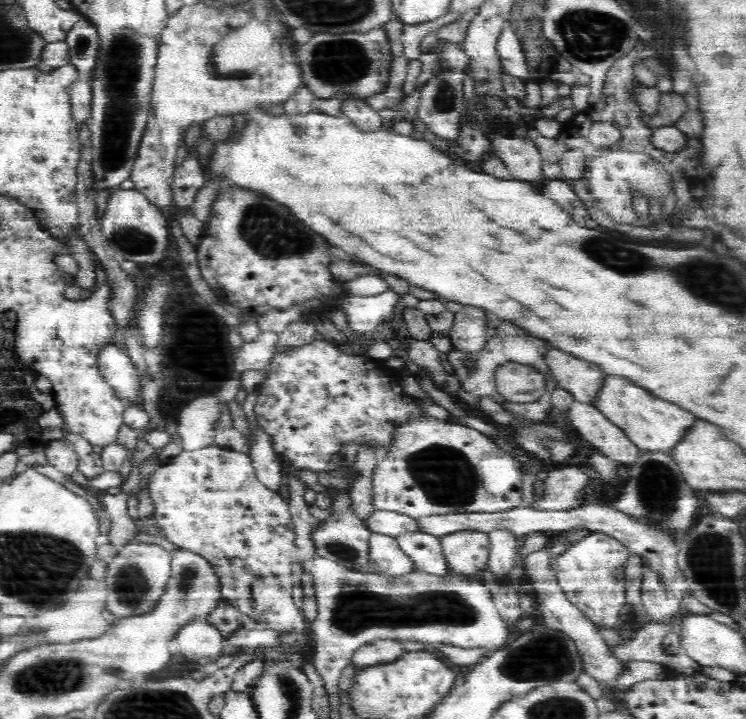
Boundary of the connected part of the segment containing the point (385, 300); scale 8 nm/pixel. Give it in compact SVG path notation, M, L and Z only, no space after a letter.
M390 290L373 296L347 293L340 302L346 323L362 338L369 338L373 332L380 330L382 321L392 316L396 304L398 295Z

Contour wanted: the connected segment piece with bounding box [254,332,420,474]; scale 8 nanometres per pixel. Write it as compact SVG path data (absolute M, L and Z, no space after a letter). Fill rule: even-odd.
M314 332L314 338L306 344L275 350L265 370L266 380L257 388L254 412L257 421L272 435L274 448L284 462L327 474L334 468L343 472L351 467L334 466L330 460L330 456L339 452L344 443L360 443L365 438L375 440L379 448L388 446L392 428L402 422L404 416L420 410L417 400L405 394L395 379L383 378L378 363L362 354L342 352L338 344L331 344L322 337L322 334Z

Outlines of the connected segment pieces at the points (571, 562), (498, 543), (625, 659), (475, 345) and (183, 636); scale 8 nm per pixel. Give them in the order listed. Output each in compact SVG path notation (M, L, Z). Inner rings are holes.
M591 532L590 535L573 543L555 560L560 587L563 588L570 602L582 611L588 619L595 622L597 626L616 628L618 625L619 612L623 605L627 604L625 570L628 554L630 554L628 548L615 538L602 533Z
M492 528L489 534L490 570L496 577L509 574L513 569L514 550L517 536L509 528Z
M649 621L645 623L641 630L634 634L634 638L623 646L606 646L606 651L616 657L622 664L626 664L632 660L646 660L656 662L658 664L666 664L665 668L672 666L674 670L680 672L688 672L692 674L694 666L692 662L678 662L678 656L666 656L666 652L661 649L664 638L669 632L664 623L656 623Z
M464 305L454 314L453 327L449 332L453 346L464 351L482 350L492 333L492 320L482 308Z
M207 617L192 618L180 630L180 650L190 660L196 656L208 656L218 652L218 640L222 641L222 637L222 632Z

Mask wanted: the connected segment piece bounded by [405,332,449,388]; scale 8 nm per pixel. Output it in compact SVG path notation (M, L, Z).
M411 333L405 337L408 341L408 358L420 369L432 372L435 385L443 388L446 385L446 375L449 369L445 366L439 350L429 340L414 338Z

